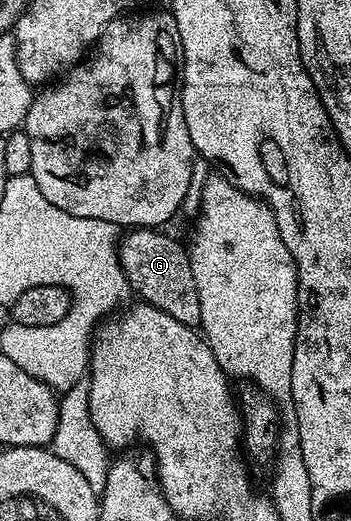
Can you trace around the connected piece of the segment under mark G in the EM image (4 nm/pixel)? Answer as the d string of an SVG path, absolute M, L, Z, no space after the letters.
M133 227L120 238L121 272L124 280L146 304L167 311L187 327L200 330L203 307L199 303L199 287L195 287L195 271L191 271L189 250L157 227Z

